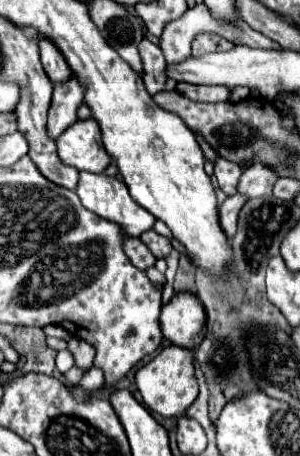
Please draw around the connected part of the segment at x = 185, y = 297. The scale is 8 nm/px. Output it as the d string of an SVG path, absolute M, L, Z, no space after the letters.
M179 291L161 309L163 337L185 349L195 349L205 337L205 309L195 293Z

